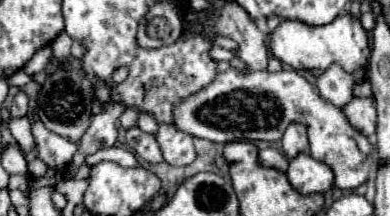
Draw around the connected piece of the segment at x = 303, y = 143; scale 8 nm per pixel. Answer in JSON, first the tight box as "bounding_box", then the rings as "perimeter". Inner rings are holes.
{"bounding_box":[282,124,308,158],"perimeter":[[[290,124],[284,132],[282,138],[282,150],[288,158],[294,158],[296,154],[308,150],[308,134],[306,134],[306,126],[304,124]]]}

